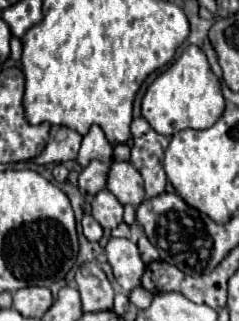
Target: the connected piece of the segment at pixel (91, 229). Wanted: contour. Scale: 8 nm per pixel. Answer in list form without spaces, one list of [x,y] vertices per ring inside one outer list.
[[[85,214],[85,216],[83,216],[81,226],[83,226],[83,234],[85,234],[85,238],[91,240],[91,242],[97,242],[97,240],[103,236],[103,228],[99,226],[99,222],[97,222],[91,214]]]

